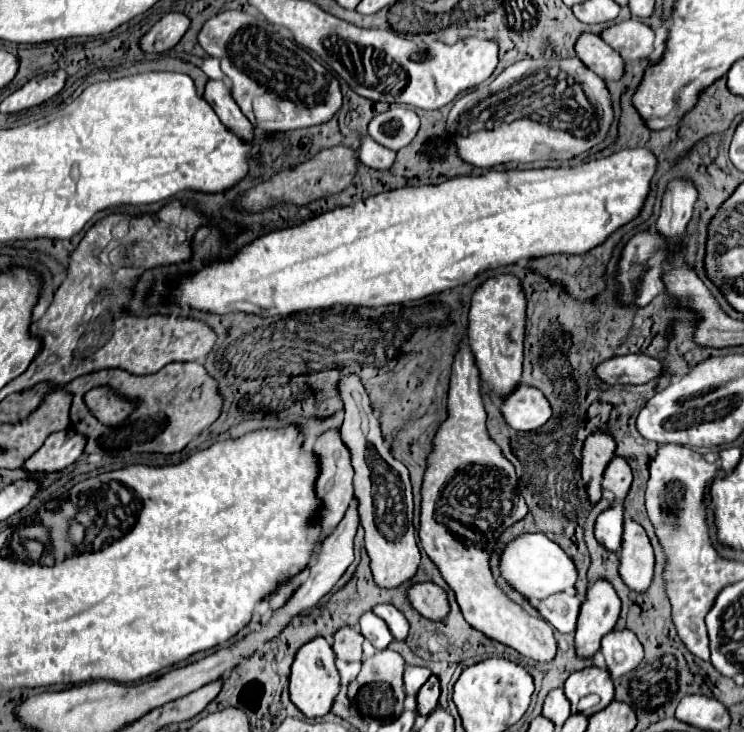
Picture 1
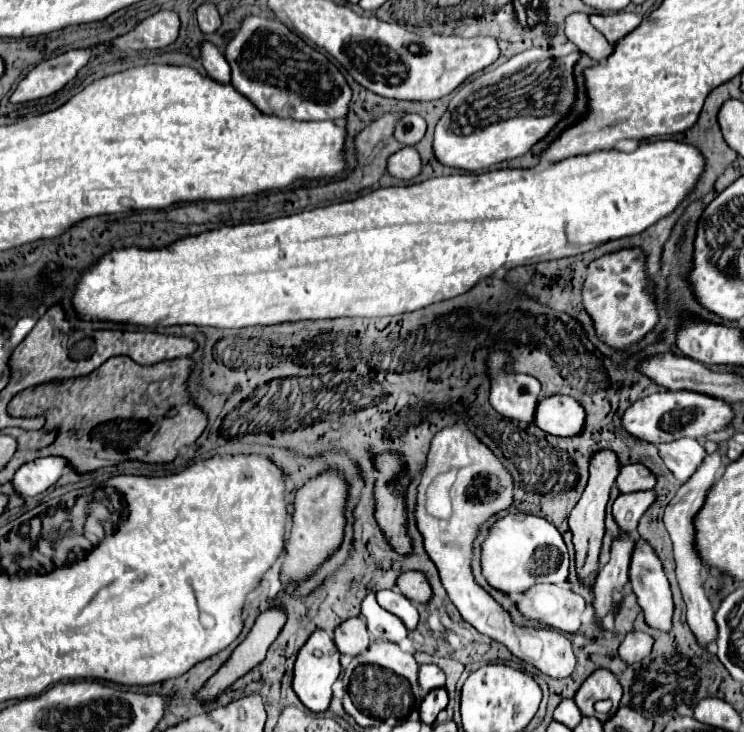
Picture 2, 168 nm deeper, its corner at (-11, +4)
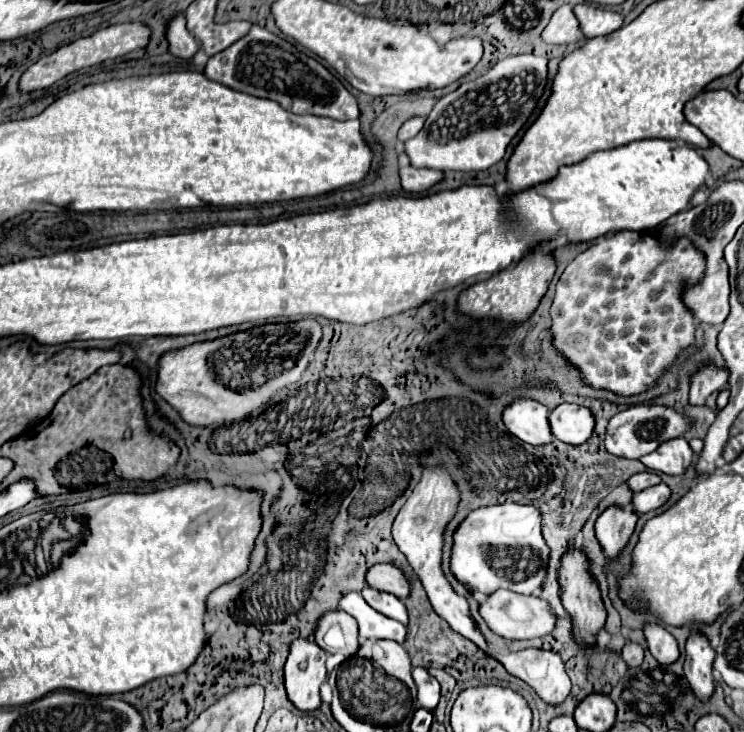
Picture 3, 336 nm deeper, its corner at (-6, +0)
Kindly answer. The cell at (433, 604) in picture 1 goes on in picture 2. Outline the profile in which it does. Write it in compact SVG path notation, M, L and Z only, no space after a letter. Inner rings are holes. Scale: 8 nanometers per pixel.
M418 571L404 573L396 585L398 585L400 593L406 595L414 603L428 603L432 599L432 587L430 587L428 579Z

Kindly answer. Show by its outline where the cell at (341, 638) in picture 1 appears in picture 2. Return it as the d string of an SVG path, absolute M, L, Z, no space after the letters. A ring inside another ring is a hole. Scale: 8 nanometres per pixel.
M358 617L346 619L340 627L336 627L334 643L340 653L352 655L352 657L364 653L370 643L370 633L366 629L366 623Z

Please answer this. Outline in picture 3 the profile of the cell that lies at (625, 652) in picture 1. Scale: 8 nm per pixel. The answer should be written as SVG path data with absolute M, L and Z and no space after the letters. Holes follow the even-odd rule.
M627 643L625 647L623 647L623 659L625 659L625 663L629 665L629 667L639 667L641 663L643 663L643 657L645 657L645 649L641 647L641 645L637 645L637 643Z

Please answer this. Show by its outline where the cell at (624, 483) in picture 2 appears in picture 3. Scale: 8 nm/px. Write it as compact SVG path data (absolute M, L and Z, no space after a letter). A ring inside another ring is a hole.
M645 471L645 473L637 473L637 475L633 475L633 477L627 481L627 485L631 487L633 493L639 493L639 491L643 491L643 489L647 489L647 487L657 485L659 481L661 481L661 477L659 477L657 473Z

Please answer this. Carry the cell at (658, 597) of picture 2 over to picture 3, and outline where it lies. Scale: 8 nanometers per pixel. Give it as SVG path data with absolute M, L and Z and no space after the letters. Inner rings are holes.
M651 623L645 627L645 639L649 645L651 655L659 661L659 665L669 667L679 659L679 647L675 637L671 637L671 633L667 629L663 629L657 623Z

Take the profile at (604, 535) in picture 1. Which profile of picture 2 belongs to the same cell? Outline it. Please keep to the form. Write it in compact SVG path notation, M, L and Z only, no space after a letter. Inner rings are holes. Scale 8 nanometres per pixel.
M638 491L638 493L624 493L614 501L612 515L618 523L622 533L634 533L642 513L650 507L654 495L652 491Z

